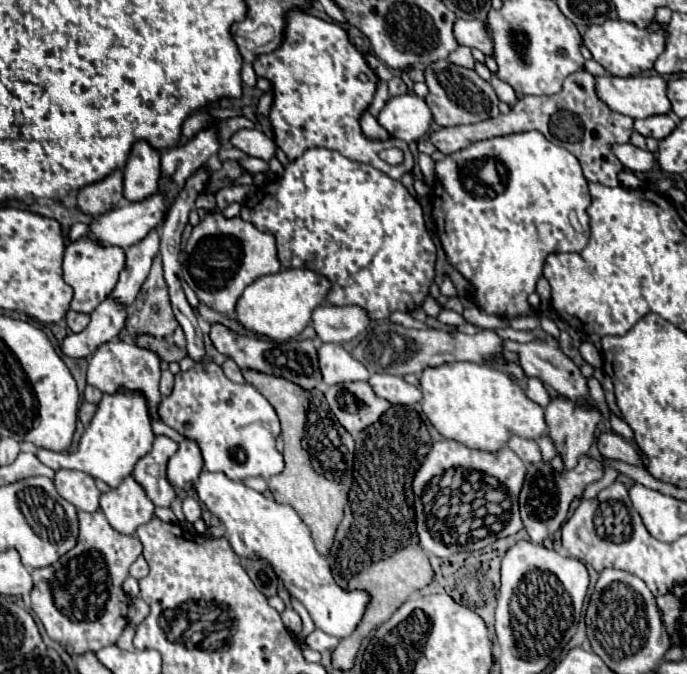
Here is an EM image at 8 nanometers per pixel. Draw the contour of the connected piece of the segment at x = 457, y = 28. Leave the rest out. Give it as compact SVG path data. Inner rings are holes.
M458 18L454 22L454 36L460 46L476 48L486 56L494 56L490 34L486 34L486 22L484 20L462 20Z

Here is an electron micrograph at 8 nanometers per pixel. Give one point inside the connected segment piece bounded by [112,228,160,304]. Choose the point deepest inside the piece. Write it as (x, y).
(139, 257)

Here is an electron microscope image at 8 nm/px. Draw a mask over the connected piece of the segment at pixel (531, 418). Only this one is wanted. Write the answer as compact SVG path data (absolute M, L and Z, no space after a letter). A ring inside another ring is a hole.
M452 362L438 368L426 368L420 376L420 390L424 394L422 408L428 416L428 420L434 424L434 428L448 440L456 440L468 448L474 450L486 450L486 452L498 452L506 446L506 442L512 436L538 440L542 434L546 434L546 422L544 422L544 408L532 402L524 390L502 370L496 370L486 364L474 364L474 362Z

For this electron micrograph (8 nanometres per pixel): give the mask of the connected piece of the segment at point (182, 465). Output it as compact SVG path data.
M182 438L178 444L178 452L168 462L168 478L178 490L182 490L184 484L192 484L198 478L202 466L204 462L198 444L190 438Z

